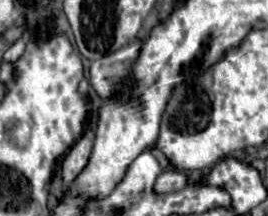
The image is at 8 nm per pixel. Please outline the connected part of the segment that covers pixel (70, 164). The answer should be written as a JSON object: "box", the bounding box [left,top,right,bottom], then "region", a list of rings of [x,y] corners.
{"box":[63,136,93,184],"region":[[[85,136],[69,150],[69,154],[63,160],[63,182],[65,184],[71,184],[83,172],[83,168],[89,164],[91,150],[93,150],[93,142]]]}

